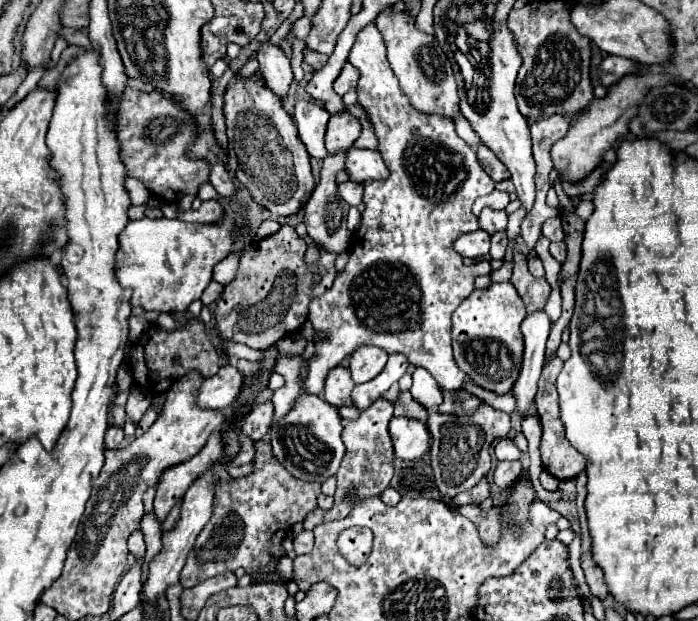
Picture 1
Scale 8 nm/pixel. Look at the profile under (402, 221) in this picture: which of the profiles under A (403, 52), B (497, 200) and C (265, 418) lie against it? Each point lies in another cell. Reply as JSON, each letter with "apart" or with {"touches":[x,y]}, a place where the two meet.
{"A":{"touches":[398,80]},"B":{"touches":[475,200]},"C":{"touches":[273,412]}}

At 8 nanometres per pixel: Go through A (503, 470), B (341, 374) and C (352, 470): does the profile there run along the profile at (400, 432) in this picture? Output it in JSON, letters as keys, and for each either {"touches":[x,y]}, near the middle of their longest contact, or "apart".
{"A":"apart","B":"apart","C":{"touches":[390,437]}}

